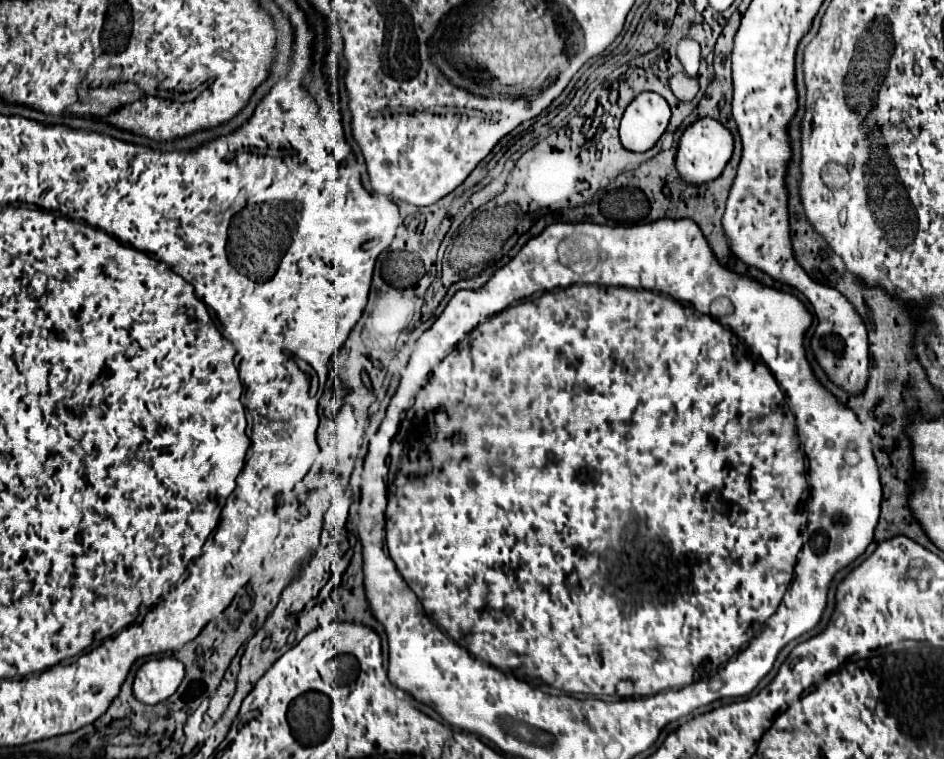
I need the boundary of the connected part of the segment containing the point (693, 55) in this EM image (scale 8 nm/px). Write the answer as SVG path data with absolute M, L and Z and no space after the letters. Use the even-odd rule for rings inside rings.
M681 40L679 42L679 50L677 50L677 56L681 60L681 64L685 66L685 72L689 76L697 76L697 70L699 70L699 56L701 56L701 50L699 50L699 44L695 40Z

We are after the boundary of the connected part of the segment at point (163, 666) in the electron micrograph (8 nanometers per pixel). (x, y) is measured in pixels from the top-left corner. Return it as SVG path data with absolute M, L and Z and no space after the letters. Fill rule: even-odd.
M159 658L145 662L133 682L135 698L143 704L159 704L179 688L185 668L175 658Z

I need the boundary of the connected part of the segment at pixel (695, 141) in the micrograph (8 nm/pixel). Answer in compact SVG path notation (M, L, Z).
M701 118L695 124L691 124L685 130L685 134L681 136L675 166L677 166L677 172L681 174L681 178L687 184L699 186L703 182L715 180L723 172L723 168L729 162L731 154L733 154L733 136L731 136L731 132L719 120Z

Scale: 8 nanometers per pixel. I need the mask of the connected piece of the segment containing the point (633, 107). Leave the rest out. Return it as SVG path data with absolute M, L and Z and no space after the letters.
M655 92L639 94L625 110L621 118L621 144L633 152L645 152L665 132L671 118L669 104Z

